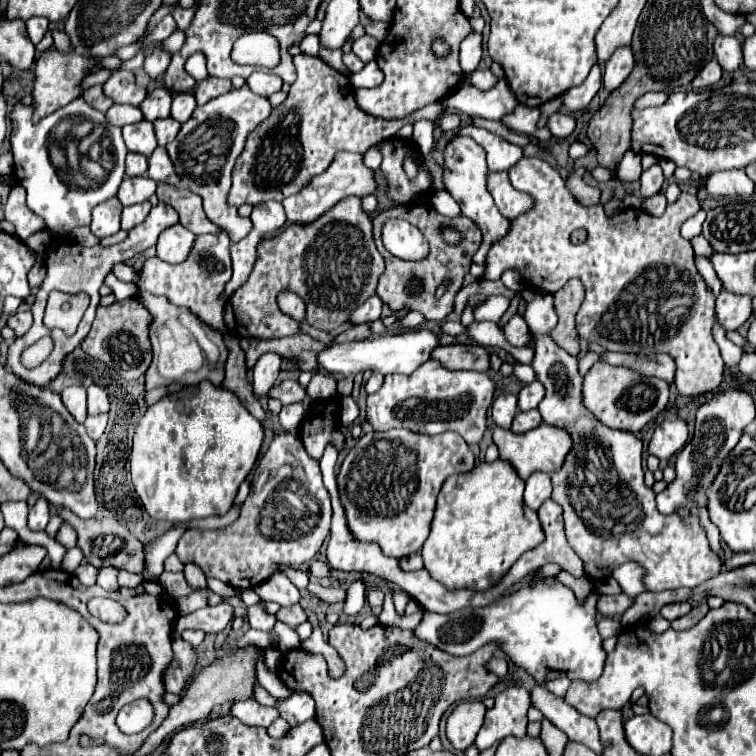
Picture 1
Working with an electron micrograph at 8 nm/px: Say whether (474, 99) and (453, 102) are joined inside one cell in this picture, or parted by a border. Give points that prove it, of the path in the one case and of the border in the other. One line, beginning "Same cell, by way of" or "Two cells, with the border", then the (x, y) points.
Same cell, by way of (464, 101)

